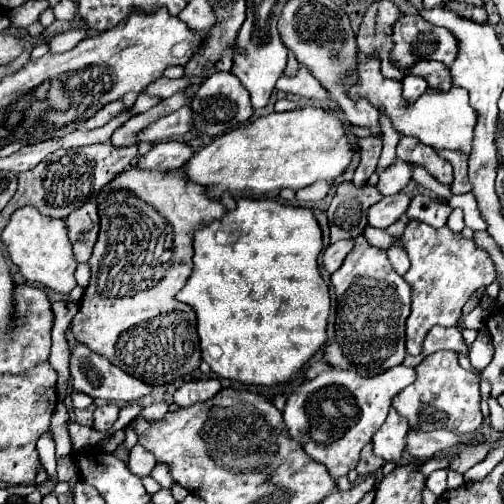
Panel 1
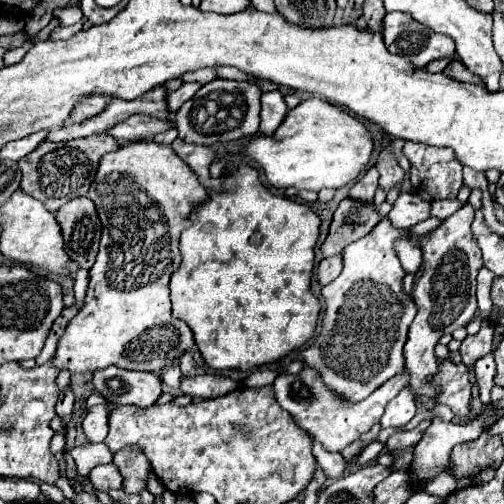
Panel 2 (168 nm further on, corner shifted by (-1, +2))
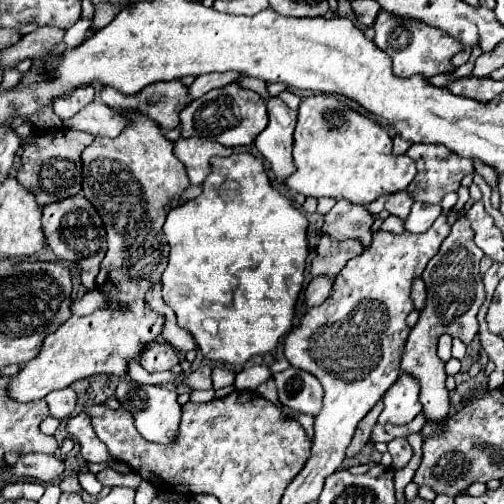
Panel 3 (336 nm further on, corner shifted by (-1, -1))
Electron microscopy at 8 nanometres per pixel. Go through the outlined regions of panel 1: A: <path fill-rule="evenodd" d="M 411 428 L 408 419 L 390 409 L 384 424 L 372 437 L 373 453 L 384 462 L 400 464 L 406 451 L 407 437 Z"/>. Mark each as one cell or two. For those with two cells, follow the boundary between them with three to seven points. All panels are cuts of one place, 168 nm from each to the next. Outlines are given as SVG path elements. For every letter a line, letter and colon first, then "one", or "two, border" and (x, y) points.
A: one

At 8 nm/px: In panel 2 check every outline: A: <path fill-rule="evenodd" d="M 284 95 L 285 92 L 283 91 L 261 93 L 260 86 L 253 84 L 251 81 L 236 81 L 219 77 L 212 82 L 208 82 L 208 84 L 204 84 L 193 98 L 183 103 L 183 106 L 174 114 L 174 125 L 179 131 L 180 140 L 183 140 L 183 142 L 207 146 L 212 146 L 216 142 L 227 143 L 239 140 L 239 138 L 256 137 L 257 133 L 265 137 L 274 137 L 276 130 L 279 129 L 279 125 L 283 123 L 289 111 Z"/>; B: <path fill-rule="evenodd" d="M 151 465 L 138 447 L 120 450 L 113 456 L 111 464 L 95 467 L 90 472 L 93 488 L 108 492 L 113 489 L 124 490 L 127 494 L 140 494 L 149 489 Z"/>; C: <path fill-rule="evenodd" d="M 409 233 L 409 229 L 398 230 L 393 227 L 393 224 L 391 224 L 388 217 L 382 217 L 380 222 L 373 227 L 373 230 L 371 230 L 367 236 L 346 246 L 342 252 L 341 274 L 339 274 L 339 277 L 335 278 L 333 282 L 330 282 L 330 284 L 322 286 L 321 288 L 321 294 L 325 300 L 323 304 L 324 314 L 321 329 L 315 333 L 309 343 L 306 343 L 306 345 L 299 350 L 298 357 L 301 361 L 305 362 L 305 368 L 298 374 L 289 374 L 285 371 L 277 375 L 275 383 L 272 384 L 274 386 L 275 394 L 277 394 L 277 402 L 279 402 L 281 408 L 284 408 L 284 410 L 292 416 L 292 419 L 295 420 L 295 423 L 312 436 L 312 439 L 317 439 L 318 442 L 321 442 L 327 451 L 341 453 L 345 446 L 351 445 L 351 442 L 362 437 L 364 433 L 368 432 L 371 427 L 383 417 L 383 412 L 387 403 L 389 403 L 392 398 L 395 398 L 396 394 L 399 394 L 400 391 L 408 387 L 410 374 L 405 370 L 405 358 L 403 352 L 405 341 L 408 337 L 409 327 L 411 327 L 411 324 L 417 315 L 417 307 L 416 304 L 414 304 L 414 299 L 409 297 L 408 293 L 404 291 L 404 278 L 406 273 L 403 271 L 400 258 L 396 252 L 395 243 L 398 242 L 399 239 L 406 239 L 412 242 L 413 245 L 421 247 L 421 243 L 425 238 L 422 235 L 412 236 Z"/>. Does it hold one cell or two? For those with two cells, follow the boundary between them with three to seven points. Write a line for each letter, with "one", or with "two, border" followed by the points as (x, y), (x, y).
A: two, border (262, 93), (259, 99), (259, 132)
B: two, border (112, 463), (123, 476), (122, 487)
C: two, border (305, 367), (314, 369), (328, 387), (351, 402), (362, 400), (379, 385), (404, 371)

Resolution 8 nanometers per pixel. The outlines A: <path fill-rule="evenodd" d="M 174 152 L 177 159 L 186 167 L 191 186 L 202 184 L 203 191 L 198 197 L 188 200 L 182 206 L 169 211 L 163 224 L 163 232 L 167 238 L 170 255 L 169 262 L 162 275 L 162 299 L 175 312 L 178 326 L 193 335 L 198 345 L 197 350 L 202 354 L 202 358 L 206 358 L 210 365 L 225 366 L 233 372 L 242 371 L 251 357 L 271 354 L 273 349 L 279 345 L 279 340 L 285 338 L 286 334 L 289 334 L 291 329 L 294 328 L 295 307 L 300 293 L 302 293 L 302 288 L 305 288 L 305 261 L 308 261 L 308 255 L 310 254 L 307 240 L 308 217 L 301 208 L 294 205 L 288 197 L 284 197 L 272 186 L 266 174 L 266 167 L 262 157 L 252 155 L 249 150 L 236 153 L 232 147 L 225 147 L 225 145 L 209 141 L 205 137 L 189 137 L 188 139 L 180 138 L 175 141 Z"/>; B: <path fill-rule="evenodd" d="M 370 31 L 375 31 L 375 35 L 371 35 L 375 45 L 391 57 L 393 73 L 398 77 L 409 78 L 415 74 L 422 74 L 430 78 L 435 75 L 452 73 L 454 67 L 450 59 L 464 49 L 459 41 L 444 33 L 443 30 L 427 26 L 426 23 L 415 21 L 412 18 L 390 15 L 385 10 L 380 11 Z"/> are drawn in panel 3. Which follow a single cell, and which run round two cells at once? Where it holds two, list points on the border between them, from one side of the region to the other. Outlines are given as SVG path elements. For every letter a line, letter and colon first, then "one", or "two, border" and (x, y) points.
A: two, border (234, 152), (227, 156), (214, 157), (210, 161), (211, 170), (202, 184)
B: one

